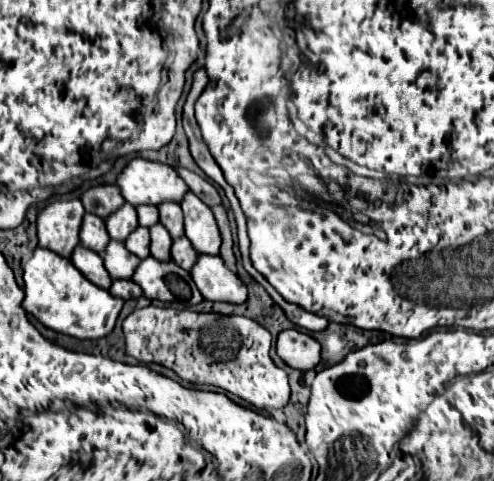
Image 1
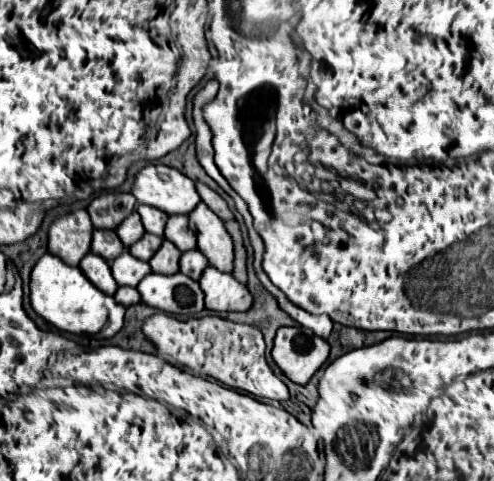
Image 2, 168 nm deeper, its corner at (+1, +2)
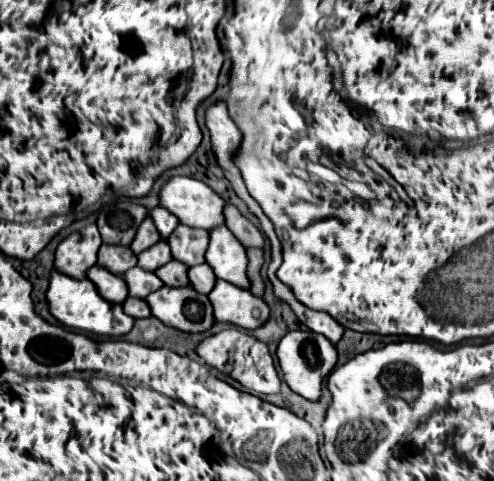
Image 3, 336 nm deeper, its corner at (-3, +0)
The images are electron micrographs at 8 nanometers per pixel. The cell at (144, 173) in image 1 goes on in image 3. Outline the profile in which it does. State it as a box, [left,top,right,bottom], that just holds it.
[159,176,227,230]

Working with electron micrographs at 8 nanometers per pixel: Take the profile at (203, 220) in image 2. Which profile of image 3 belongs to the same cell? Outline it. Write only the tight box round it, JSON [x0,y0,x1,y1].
[207,226,249,288]

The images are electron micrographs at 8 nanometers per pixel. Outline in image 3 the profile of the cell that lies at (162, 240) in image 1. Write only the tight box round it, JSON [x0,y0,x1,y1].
[155,260,189,288]

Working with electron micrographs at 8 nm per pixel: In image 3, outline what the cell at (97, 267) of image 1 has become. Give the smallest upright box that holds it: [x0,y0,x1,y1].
[87,266,127,304]

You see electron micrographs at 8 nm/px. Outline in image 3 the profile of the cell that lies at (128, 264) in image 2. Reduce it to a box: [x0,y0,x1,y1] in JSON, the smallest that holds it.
[123,266,163,298]

